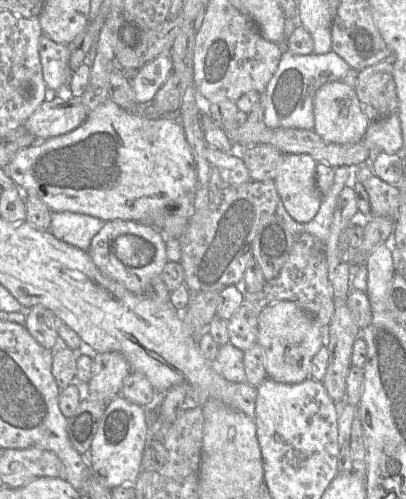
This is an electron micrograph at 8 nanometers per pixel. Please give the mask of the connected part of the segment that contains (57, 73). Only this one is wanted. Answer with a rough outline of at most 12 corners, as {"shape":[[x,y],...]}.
{"shape":[[43,34],[39,55],[47,88],[66,87],[73,73],[68,45]]}

